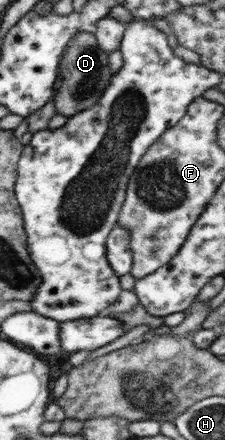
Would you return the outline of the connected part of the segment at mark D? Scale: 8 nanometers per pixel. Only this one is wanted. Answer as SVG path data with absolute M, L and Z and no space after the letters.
M90 29L80 30L76 38L71 40L69 46L63 51L63 57L59 64L62 86L54 98L57 114L72 117L94 107L100 101L102 93L112 79L112 72L108 67L108 55L98 46L95 33L92 33Z

